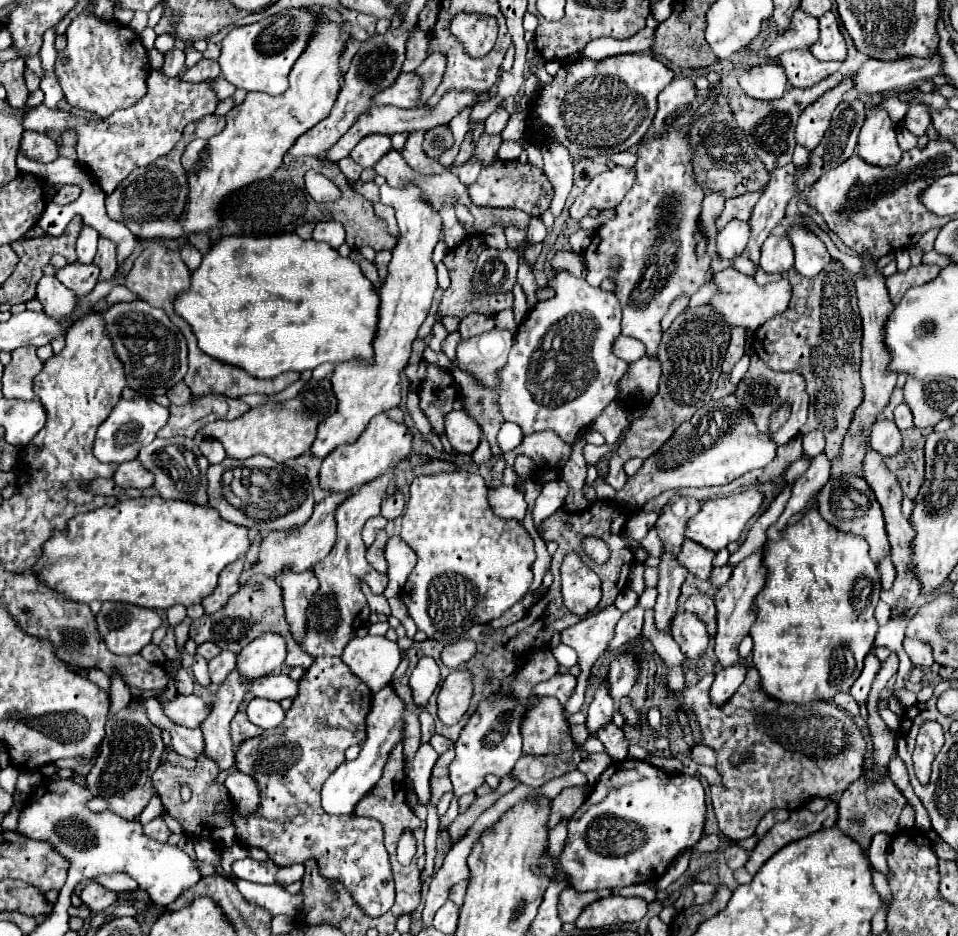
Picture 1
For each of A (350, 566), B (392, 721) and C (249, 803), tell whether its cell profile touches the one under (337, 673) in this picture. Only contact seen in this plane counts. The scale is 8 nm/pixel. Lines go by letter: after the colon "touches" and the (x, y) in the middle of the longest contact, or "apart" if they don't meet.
A: touches (326, 655)
B: touches (320, 795)
C: touches (259, 796)

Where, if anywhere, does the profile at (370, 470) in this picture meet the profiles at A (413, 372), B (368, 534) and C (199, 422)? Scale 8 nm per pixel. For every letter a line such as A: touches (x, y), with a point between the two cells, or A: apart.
A: apart
B: apart
C: apart

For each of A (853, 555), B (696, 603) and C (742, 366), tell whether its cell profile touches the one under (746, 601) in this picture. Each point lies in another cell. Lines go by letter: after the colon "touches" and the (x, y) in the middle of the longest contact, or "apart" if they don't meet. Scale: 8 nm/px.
A: touches (759, 590)
B: touches (716, 615)
C: apart

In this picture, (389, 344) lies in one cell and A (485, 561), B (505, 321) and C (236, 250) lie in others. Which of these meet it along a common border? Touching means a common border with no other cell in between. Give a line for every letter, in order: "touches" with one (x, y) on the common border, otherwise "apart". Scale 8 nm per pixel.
A: apart
B: apart
C: touches (374, 339)

